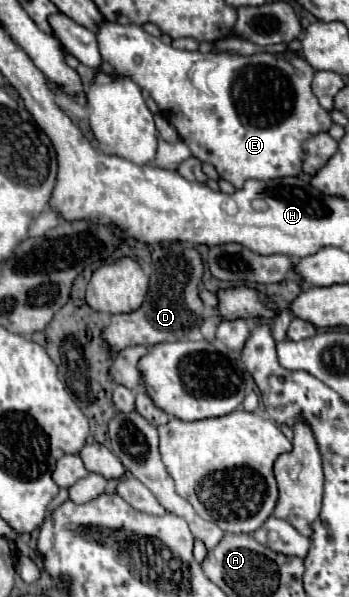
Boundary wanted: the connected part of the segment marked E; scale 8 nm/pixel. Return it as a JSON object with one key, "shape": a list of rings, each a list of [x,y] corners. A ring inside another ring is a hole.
{"shape":[[[103,20],[99,24],[97,42],[105,62],[109,62],[117,72],[129,72],[129,76],[133,76],[133,80],[137,80],[137,84],[151,94],[151,98],[157,102],[167,122],[171,122],[177,128],[179,138],[189,146],[191,154],[201,162],[215,166],[219,176],[231,182],[237,190],[241,190],[243,184],[251,178],[273,180],[281,176],[299,176],[301,154],[303,154],[301,140],[317,132],[327,132],[331,126],[329,112],[325,112],[317,96],[311,92],[315,70],[297,52],[285,52],[285,54],[257,52],[253,56],[243,56],[243,54],[231,54],[231,52],[201,54],[201,52],[181,50],[177,54],[175,52],[169,54],[171,58],[167,64],[167,44],[147,34],[141,26],[117,24],[109,20]],[[203,58],[211,58],[217,64],[217,92],[213,88],[209,92],[203,92],[195,88],[189,78],[191,66]]]}

